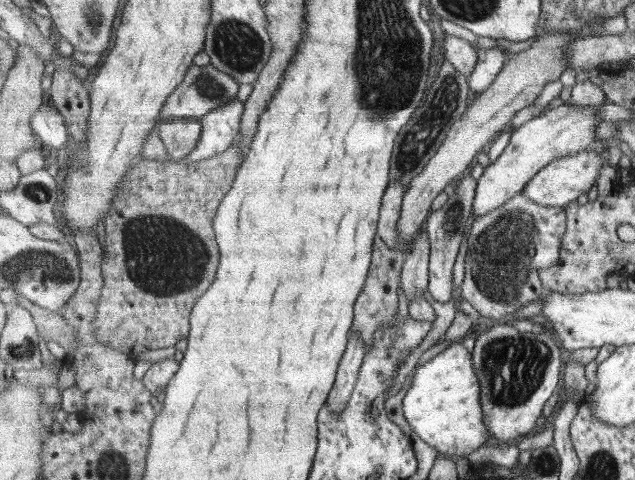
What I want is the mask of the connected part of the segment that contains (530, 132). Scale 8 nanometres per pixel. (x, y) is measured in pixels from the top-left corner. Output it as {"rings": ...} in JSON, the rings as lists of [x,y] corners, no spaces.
{"rings":[[[566,101],[561,106],[540,112],[537,117],[526,121],[522,126],[513,130],[511,142],[509,142],[505,151],[485,168],[478,179],[476,198],[472,207],[475,220],[477,216],[483,216],[494,211],[503,206],[507,200],[511,200],[517,194],[525,191],[527,184],[535,177],[535,174],[538,174],[539,171],[554,162],[555,159],[567,157],[567,155],[575,155],[596,146],[598,142],[597,127],[603,121],[599,111],[601,111],[600,106],[577,106]]]}

